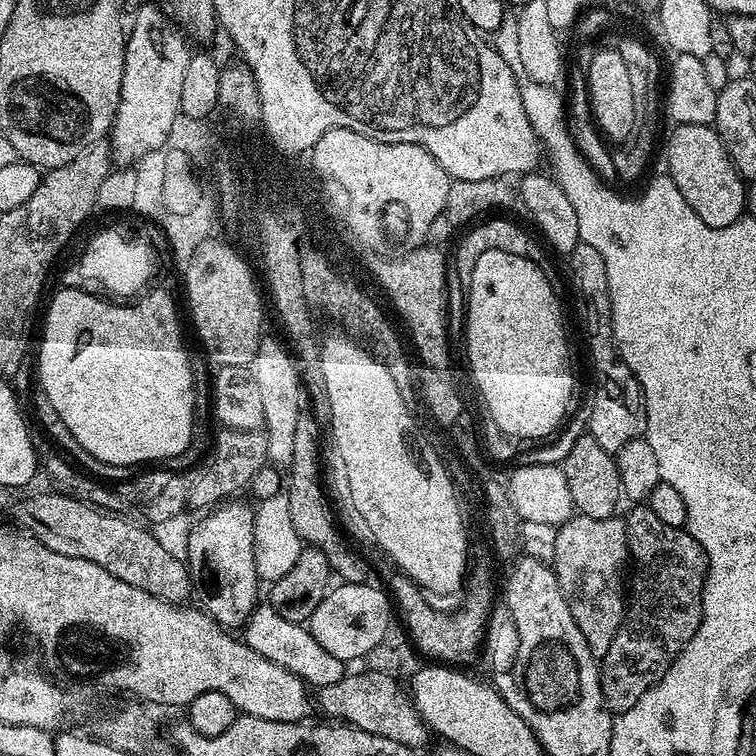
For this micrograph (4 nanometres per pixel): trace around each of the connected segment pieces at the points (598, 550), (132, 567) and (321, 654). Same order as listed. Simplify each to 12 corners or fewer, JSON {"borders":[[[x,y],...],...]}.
{"borders":[[[574,514],[551,569],[603,658],[626,603],[623,519]],[[55,490],[15,523],[171,604],[187,563],[131,519]],[[257,606],[244,623],[250,650],[313,689],[346,674],[346,661],[304,624]]]}

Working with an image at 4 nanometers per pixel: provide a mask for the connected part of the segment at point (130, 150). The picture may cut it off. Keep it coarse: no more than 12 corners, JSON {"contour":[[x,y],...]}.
{"contour":[[155,3],[126,36],[117,161],[167,145],[193,53]]}

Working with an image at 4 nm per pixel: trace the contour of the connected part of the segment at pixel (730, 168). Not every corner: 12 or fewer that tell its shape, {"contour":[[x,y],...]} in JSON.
{"contour":[[677,124],[666,174],[711,228],[746,212],[712,124]]}

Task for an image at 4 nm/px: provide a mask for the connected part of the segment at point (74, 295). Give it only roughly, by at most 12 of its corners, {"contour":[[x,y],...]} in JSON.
{"contour":[[171,294],[48,304],[42,395],[102,462],[182,455]]}

